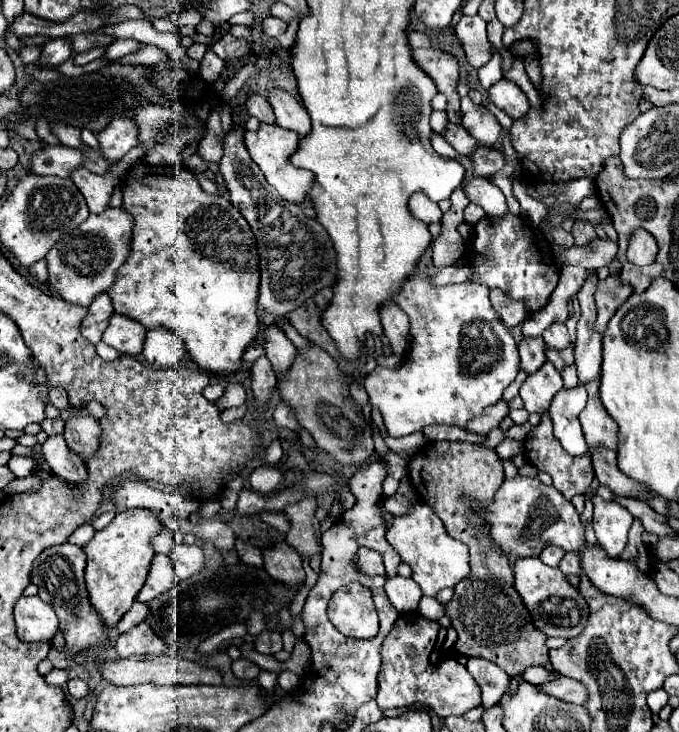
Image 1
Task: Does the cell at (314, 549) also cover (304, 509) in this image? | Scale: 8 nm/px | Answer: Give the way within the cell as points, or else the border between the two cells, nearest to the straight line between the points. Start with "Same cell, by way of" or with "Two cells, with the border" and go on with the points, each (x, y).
Same cell, by way of (309, 529)

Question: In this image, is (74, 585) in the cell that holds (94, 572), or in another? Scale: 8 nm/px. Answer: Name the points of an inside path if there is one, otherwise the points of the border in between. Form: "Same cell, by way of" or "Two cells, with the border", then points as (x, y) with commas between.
Two cells, with the border (82, 546), (86, 553), (86, 567), (84, 570), (84, 580), (87, 588), (87, 593), (91, 605), (99, 614), (100, 622), (107, 629)

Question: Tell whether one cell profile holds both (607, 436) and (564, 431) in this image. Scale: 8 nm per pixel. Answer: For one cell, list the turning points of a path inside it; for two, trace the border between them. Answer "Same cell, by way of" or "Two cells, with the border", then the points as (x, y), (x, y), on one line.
Two cells, with the border (586, 386), (588, 401), (587, 406), (579, 415), (579, 421), (581, 422), (589, 450)

